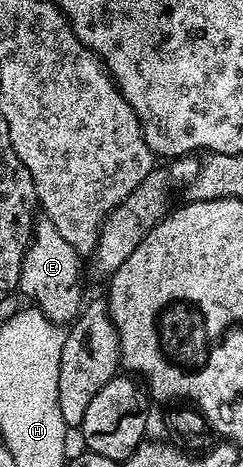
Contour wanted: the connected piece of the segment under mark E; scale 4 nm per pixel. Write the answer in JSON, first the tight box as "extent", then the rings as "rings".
{"extent":[20,216,82,324],"rings":[[[44,216],[38,217],[33,224],[33,236],[29,239],[29,247],[21,265],[20,293],[30,298],[36,309],[42,310],[52,322],[58,324],[72,323],[81,313],[81,290],[77,285],[81,282],[82,255],[77,253],[51,220]]]}

